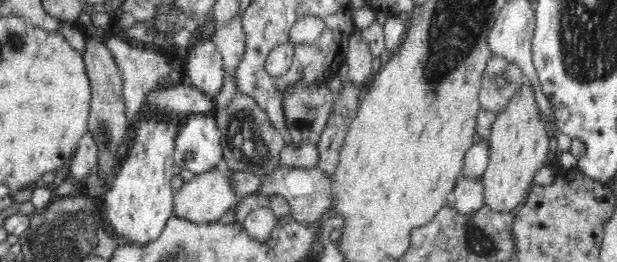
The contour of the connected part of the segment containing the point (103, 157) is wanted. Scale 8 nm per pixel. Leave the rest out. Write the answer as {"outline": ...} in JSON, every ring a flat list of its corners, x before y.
{"outline":[[85,39,84,63,86,73,91,84,90,113,88,116,88,131,94,136,98,148,97,160,99,176,104,182,105,188,113,182,113,176,117,166,121,164,120,159,115,159,121,144,127,144,127,119,126,106,123,100,123,86,119,67,105,43]]}

